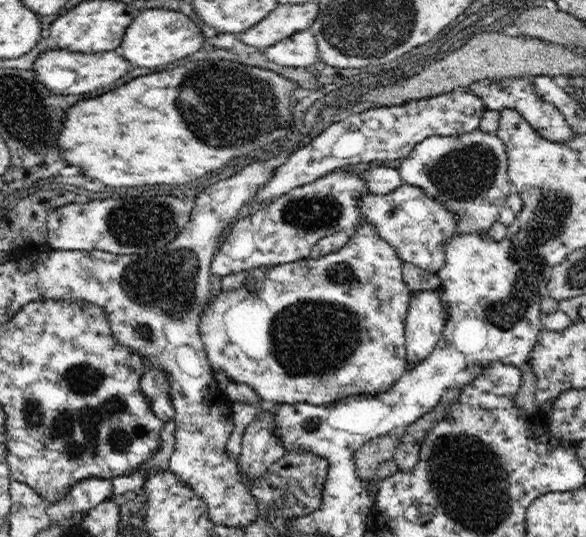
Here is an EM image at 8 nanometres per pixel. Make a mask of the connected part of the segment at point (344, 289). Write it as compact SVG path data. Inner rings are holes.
M360 223L349 237L349 240L338 251L331 251L318 259L302 258L290 263L271 266L264 277L250 287L226 290L204 309L199 323L199 334L208 356L209 364L214 372L224 372L229 378L238 383L250 386L255 394L269 405L293 404L305 401L310 405L330 405L335 401L350 396L365 396L384 393L397 383L407 369L407 355L405 350L405 317L410 307L413 292L402 278L402 263L396 250L382 238L369 223Z

